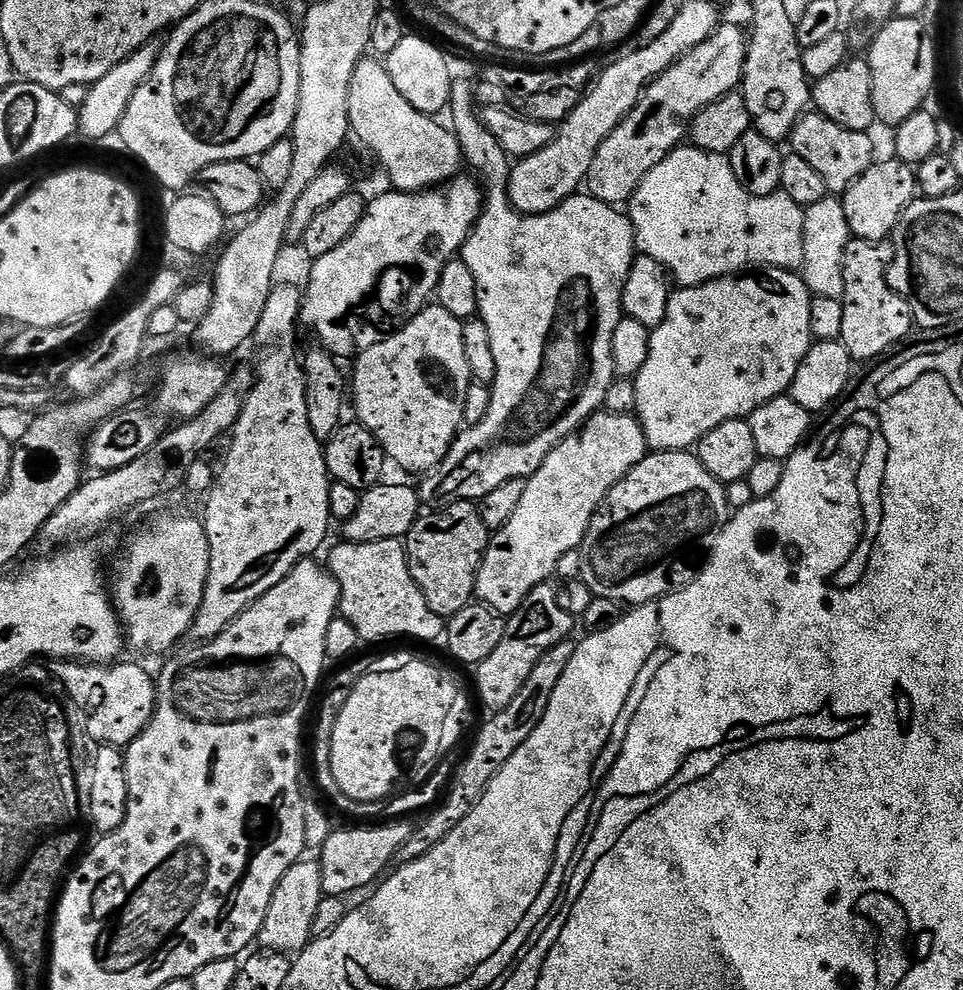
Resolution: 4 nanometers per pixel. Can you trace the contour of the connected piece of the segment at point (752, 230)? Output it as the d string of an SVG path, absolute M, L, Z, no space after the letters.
M695 146L676 148L642 178L626 212L636 232L637 249L667 268L671 279L681 288L693 288L745 270L796 270L804 263L804 208L782 190L768 196L750 194L738 182L731 159L718 152L704 152Z

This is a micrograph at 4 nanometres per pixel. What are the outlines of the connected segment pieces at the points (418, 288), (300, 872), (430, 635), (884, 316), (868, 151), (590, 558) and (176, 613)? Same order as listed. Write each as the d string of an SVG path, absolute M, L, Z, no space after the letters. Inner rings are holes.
M457 174L448 181L447 184L439 185L438 190L425 190L423 192L398 192L395 190L387 190L381 196L376 196L373 200L367 201L364 217L362 222L358 222L358 226L354 230L354 234L350 234L350 238L346 238L346 242L342 242L342 246L337 246L334 250L330 250L330 254L322 254L322 258L312 260L310 266L312 269L308 272L308 289L303 289L304 305L300 307L300 324L303 327L316 328L316 336L319 347L325 348L326 351L332 353L337 358L355 357L364 351L370 344L376 344L383 340L386 334L391 334L399 329L405 328L408 321L412 320L422 311L429 307L430 301L433 299L438 282L442 278L442 270L446 270L446 266L454 259L457 259L458 253L463 249L464 243L468 241L468 236L476 226L476 220L480 217L484 210L484 192L476 185L477 177L464 176L465 174ZM387 284L392 284L392 308L388 308L384 312L384 320L380 320L380 308L376 305L376 300L372 295L379 288L384 288Z
M308 859L294 862L294 866L282 874L282 882L274 886L274 898L270 898L270 906L258 937L259 947L263 951L299 954L313 939L314 916L325 895L319 863L315 859Z
M383 540L382 542L366 542L365 544L340 545L329 554L326 567L340 587L339 615L354 630L358 630L361 641L388 640L391 636L413 636L416 640L436 640L445 635L445 617L434 614L430 606L426 606L426 598L422 598L422 590L414 582L408 565L408 553L400 540Z
M854 238L846 246L846 290L840 340L853 361L871 362L913 335L914 321L910 302L899 296L888 281L888 267L894 262L895 253L896 246L891 239L866 242Z
M809 110L794 126L790 145L792 144L791 151L795 155L806 158L806 162L818 170L829 193L843 194L851 184L858 182L858 178L862 178L862 174L866 174L866 170L870 170L877 159L876 144L870 137L868 132L846 130L838 126L838 122L830 122L830 118L820 112Z
M688 450L653 451L609 490L608 497L594 514L584 542L578 549L580 576L586 586L590 586L593 597L617 600L621 606L639 606L649 604L651 600L660 600L694 582L729 519L725 485L708 473L699 455Z
M172 508L156 515L131 536L116 562L112 585L114 607L131 647L162 652L191 631L198 608L204 601L209 564L209 539L203 521L184 508Z

